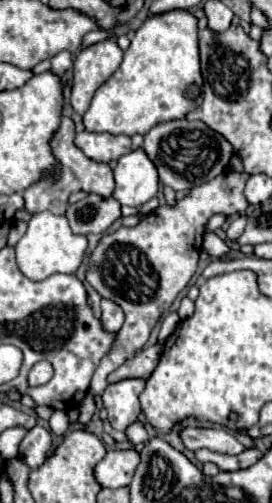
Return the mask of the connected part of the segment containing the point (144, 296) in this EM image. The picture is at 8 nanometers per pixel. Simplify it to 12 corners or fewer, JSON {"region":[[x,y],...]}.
{"region":[[224,171],[100,239],[86,281],[124,309],[90,393],[146,345],[198,267],[214,213],[248,209]]}

